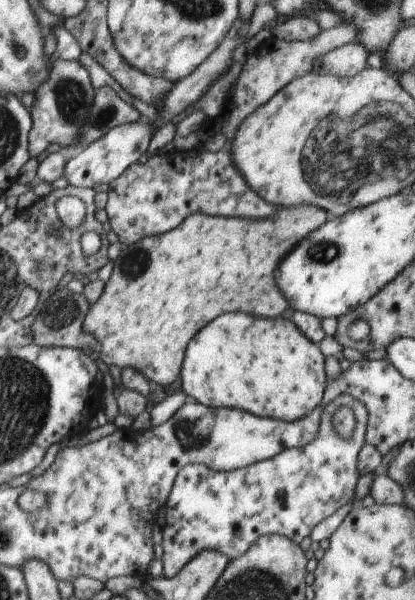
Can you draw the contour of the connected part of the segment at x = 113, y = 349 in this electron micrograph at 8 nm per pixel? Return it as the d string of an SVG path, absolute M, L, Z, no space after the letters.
M313 204L298 205L293 207L278 207L276 206L273 217L266 218L266 220L258 220L258 222L250 222L250 220L242 220L242 218L214 218L214 216L206 216L199 211L190 214L184 221L181 222L175 229L168 232L146 237L142 241L138 241L134 245L123 245L120 249L118 258L112 262L113 269L102 291L100 299L94 304L93 308L85 316L85 330L93 334L99 342L99 354L104 363L109 365L119 366L121 369L126 367L134 367L139 370L148 380L153 380L160 386L166 386L174 382L181 373L181 366L183 358L185 357L184 350L190 342L190 338L208 322L212 322L216 316L232 312L232 310L242 310L242 312L256 312L256 316L264 316L264 318L282 317L282 312L288 306L287 298L283 292L276 286L276 276L274 270L280 266L280 260L287 256L287 254L295 248L295 246L306 238L313 230L322 226L330 219L330 215L326 209L314 206Z

